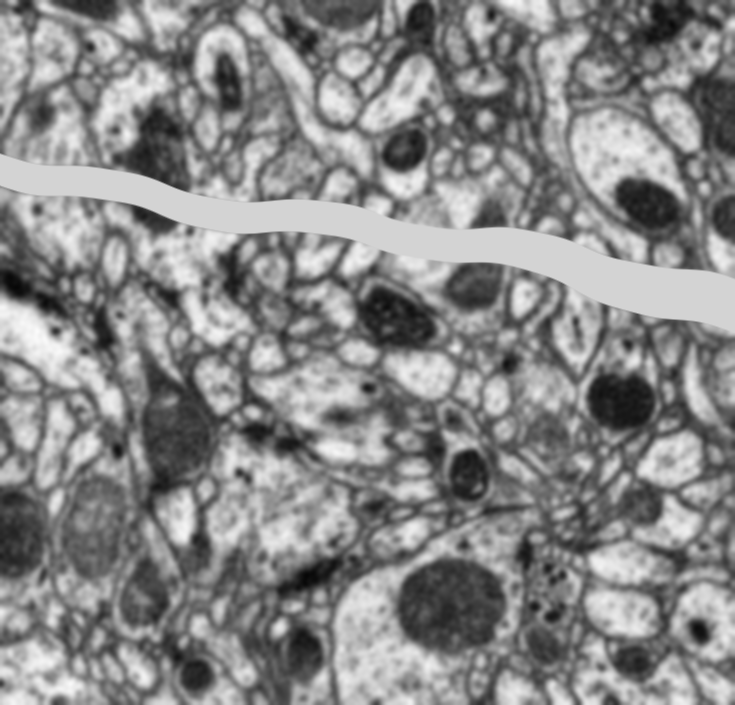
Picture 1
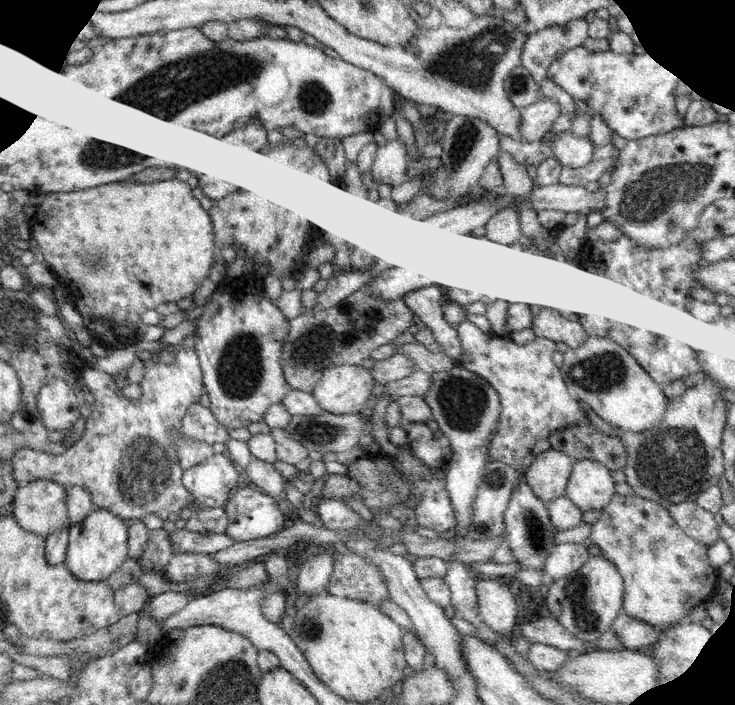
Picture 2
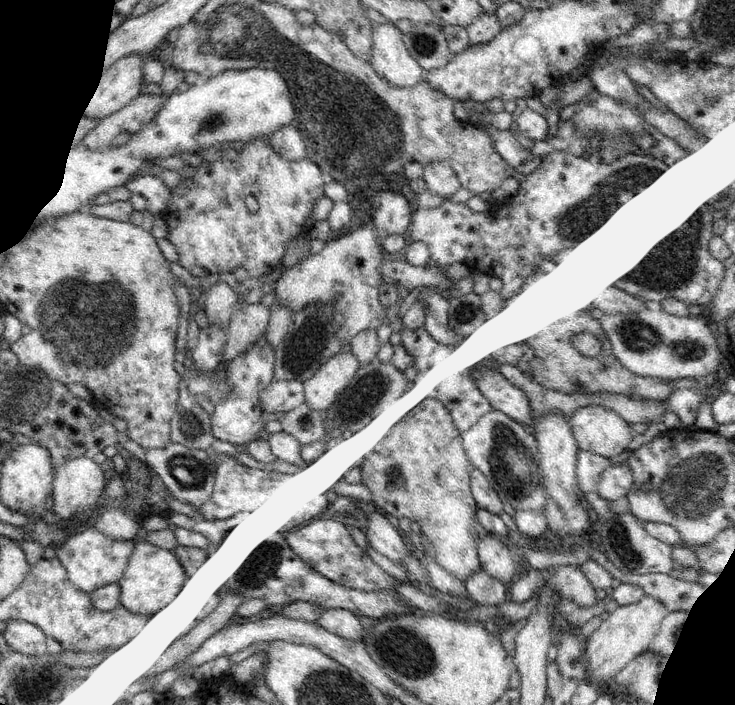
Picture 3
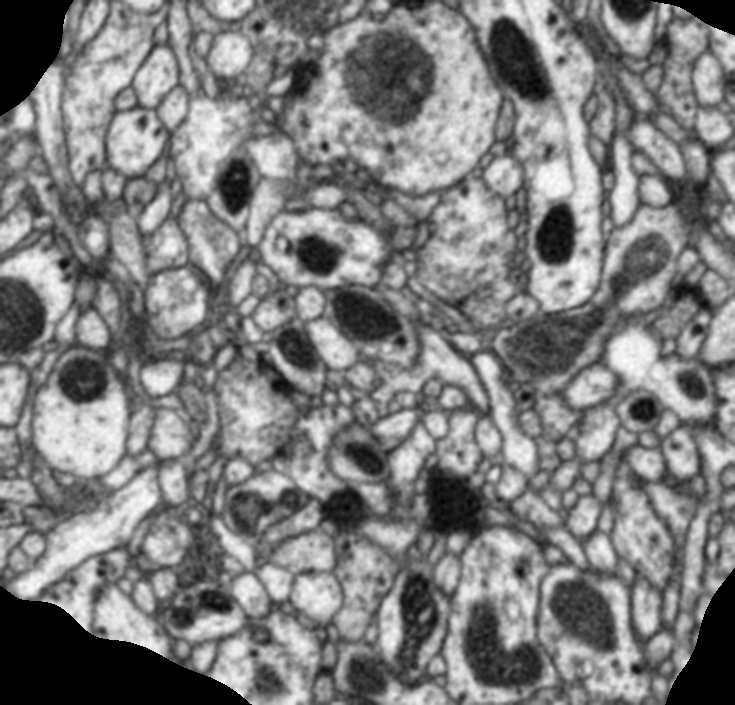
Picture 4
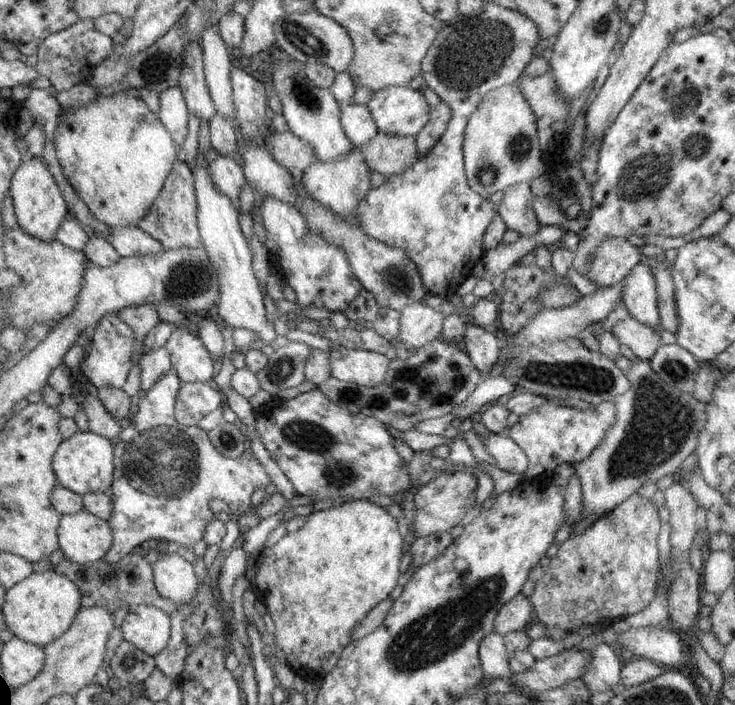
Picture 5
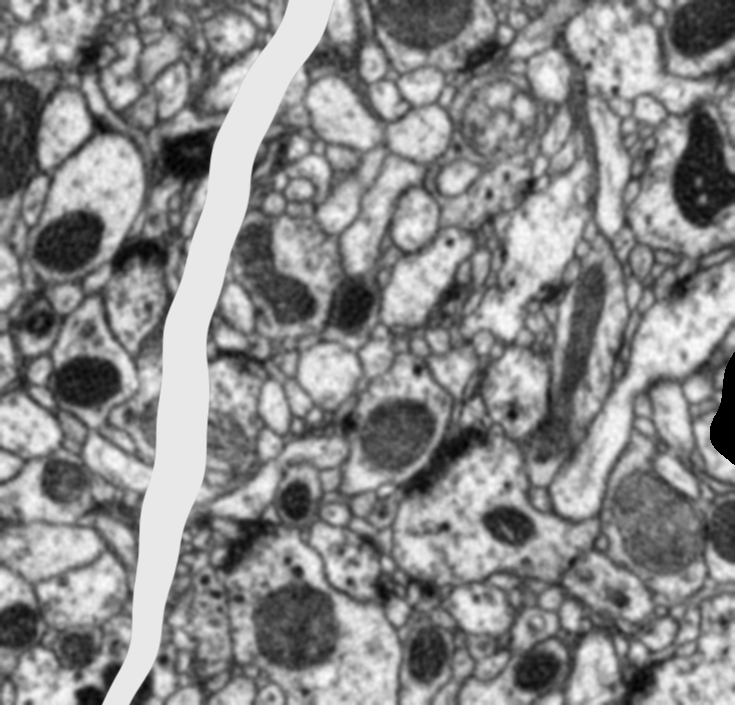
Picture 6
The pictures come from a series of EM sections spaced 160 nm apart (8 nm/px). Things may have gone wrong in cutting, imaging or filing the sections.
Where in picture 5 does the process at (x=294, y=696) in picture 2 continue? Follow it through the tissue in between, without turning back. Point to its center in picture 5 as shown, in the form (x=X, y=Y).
(x=39, y=205)

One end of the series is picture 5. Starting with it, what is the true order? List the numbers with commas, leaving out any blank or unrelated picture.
5, 2, 4, 3, 1, 6

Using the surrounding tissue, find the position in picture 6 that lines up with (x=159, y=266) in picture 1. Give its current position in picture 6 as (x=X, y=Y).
(x=570, y=249)

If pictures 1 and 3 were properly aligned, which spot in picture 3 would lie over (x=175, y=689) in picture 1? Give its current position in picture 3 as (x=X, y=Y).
(x=118, y=60)

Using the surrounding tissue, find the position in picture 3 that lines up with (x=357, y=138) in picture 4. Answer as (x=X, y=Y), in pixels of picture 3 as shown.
(x=149, y=345)

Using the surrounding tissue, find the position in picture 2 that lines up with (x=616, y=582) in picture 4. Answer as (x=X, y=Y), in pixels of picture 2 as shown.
(x=638, y=153)

